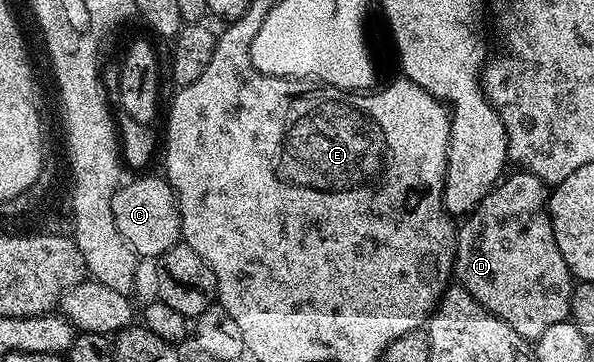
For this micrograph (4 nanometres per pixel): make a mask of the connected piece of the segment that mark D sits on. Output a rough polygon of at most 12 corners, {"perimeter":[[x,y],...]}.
{"perimeter":[[508,173],[462,219],[453,278],[517,336],[571,317],[549,187]]}

